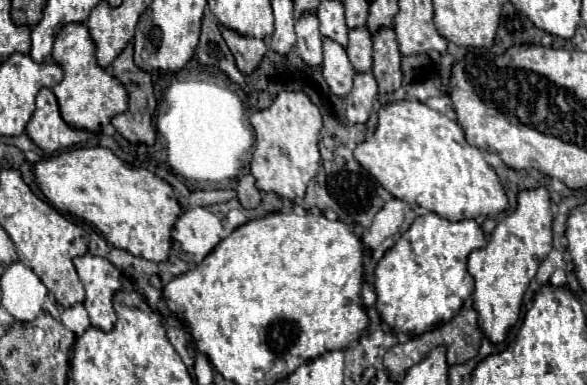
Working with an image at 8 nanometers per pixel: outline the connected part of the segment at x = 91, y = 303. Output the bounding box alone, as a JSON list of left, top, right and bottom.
[73,253,121,331]

